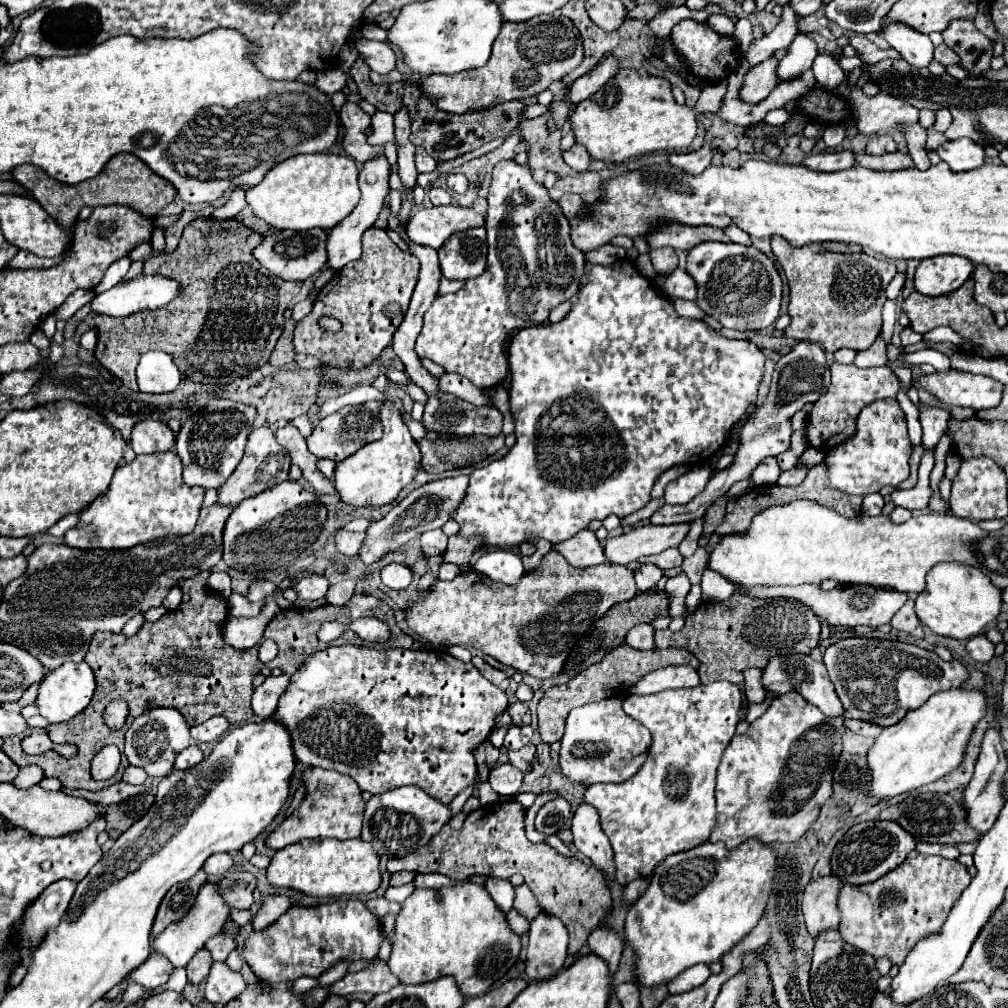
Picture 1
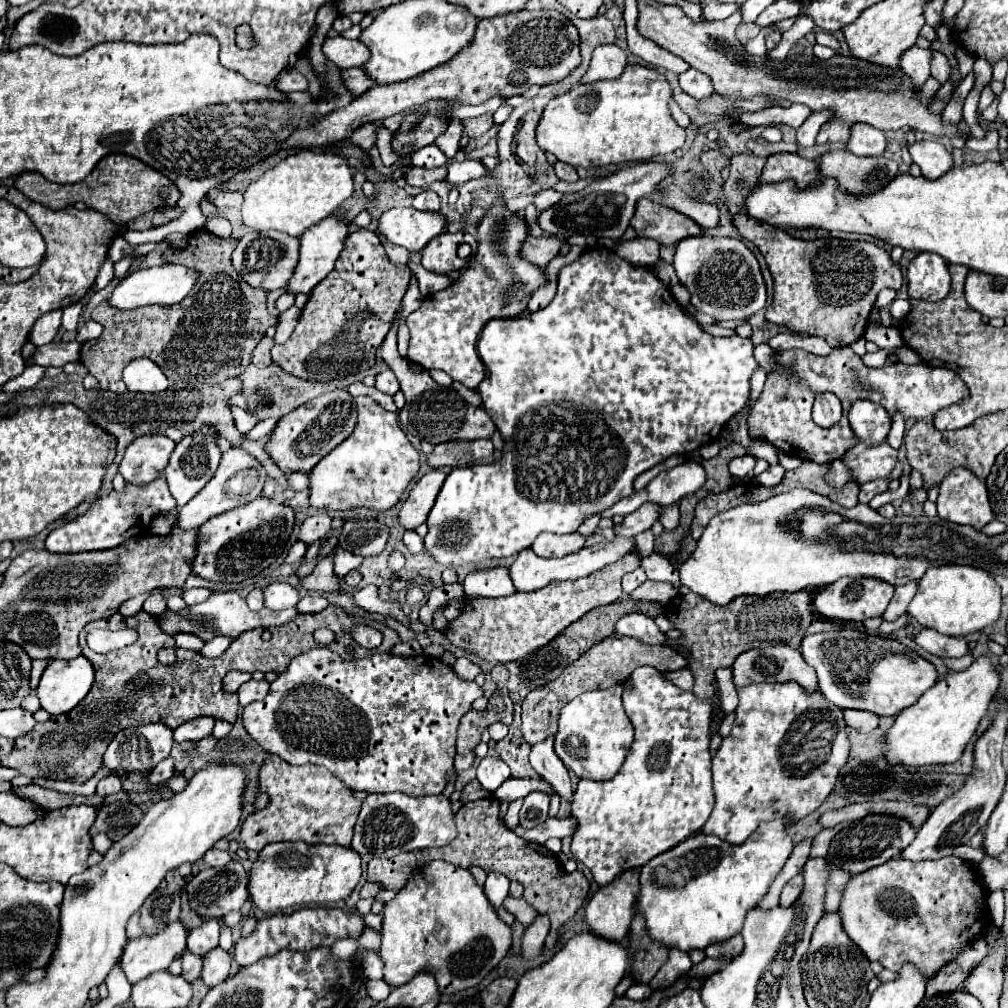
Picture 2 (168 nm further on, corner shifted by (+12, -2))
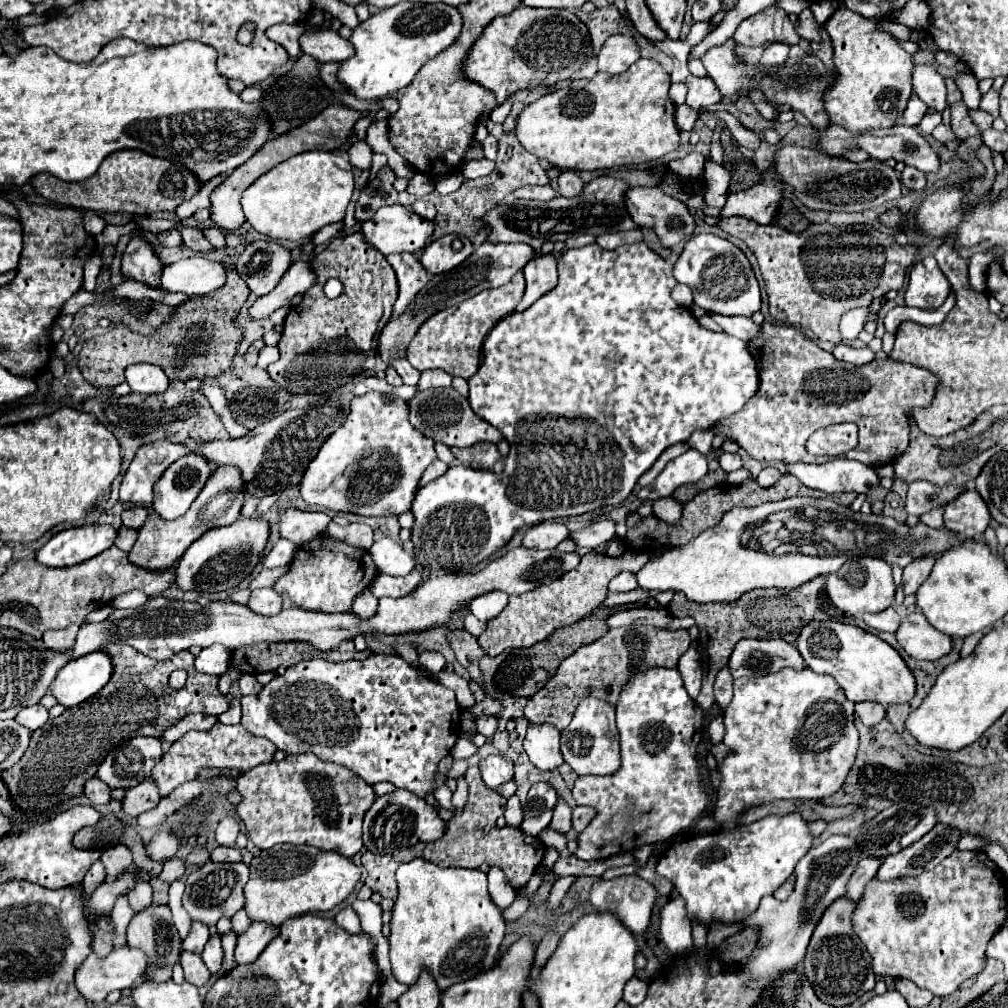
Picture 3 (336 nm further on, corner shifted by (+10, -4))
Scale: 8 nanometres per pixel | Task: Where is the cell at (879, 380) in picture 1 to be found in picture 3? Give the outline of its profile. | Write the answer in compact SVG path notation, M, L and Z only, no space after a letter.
M764 322L762 330L756 338L748 342L750 354L756 358L760 364L758 372L758 390L756 394L744 404L742 410L736 414L724 418L718 422L714 428L716 434L734 440L744 448L754 460L776 460L784 464L794 464L794 462L806 462L822 464L830 458L808 456L804 450L806 440L810 434L814 434L818 428L840 424L840 422L854 422L860 430L860 444L858 448L850 450L844 458L858 460L862 464L870 464L872 468L878 468L882 464L894 462L906 448L908 448L908 416L910 408L920 406L924 408L930 404L934 398L934 388L936 388L936 376L926 372L924 368L916 368L912 364L902 364L902 362L892 362L886 358L874 358L872 362L864 366L854 366L842 360L836 360L832 352L826 352L814 344L806 334L802 334L800 328L794 326L778 326L772 322Z

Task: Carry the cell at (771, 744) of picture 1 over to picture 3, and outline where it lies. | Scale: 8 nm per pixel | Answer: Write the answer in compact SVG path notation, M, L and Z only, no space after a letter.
M804 666L802 670L794 670L794 668L782 668L776 674L768 674L762 678L738 678L734 680L734 698L732 702L726 706L724 710L724 726L726 726L726 736L724 736L724 746L728 748L728 754L720 766L722 772L722 784L720 790L716 794L716 802L714 802L714 816L718 816L718 820L722 820L722 826L726 828L734 828L734 816L738 816L738 812L744 812L750 806L758 806L764 804L766 800L792 800L792 798L806 798L806 800L824 800L828 796L832 796L846 780L848 770L854 764L854 756L858 750L858 730L854 726L854 704L850 700L846 700L842 688L838 686L838 682L828 676L828 674L816 674L814 670L810 670L808 666Z

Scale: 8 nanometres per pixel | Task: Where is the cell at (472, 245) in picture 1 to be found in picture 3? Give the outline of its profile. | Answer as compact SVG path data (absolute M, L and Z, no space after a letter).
M444 236L440 240L434 240L430 242L424 250L422 250L422 256L420 256L420 262L422 266L430 272L430 274L442 274L442 272L448 272L452 268L456 268L458 264L462 264L470 252L472 252L472 244L470 240L462 240L462 250L454 250L452 248L452 242L456 240L456 236Z

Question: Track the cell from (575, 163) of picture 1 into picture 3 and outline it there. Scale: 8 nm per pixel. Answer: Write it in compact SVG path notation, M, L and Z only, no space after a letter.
M564 170L560 176L558 176L558 194L564 196L564 198L574 198L574 196L580 196L584 188L584 182L580 180L580 176L572 170Z

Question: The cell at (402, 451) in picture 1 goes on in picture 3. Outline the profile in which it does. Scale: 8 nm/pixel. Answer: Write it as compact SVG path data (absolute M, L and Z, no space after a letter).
M368 392L354 398L346 422L320 446L300 482L300 494L308 504L332 512L360 516L386 516L410 510L426 466L436 460L434 438L424 436L408 420L408 402L392 394Z

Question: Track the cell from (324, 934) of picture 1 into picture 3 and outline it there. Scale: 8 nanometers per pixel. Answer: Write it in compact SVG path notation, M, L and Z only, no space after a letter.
M252 922L246 932L238 934L238 942L234 950L236 964L252 964L276 934L278 928L270 928L270 924Z

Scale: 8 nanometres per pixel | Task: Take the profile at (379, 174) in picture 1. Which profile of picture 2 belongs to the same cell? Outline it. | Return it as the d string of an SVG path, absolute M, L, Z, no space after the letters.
M342 208L336 210L334 214L330 214L328 218L320 220L316 226L312 226L300 238L300 244L302 244L300 246L300 262L296 266L296 274L288 282L288 292L306 292L306 294L310 294L312 288L332 272L336 258L344 250L348 232L350 232L348 230L348 218L346 218L346 210L342 210Z

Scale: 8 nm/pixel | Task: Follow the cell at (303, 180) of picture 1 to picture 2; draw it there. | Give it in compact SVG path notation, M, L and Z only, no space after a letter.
M300 150L298 154L286 156L274 168L254 180L244 192L242 218L252 230L280 230L290 236L302 236L310 226L332 214L350 198L352 174L348 162L342 156L330 152Z

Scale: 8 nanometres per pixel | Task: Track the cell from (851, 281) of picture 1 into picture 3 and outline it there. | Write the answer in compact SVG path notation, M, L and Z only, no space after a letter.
M734 216L722 218L716 226L746 242L754 252L766 284L770 316L828 342L842 340L838 322L844 312L870 304L888 290L900 290L906 268L920 254L920 246L900 246L892 234L866 224L834 226L824 222L810 224L804 232L794 234L776 224L760 226Z

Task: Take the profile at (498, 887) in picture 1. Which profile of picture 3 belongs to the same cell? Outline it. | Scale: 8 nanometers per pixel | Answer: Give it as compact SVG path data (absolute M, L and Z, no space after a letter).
M490 868L488 872L488 890L490 890L490 896L494 900L494 904L504 910L508 908L512 902L514 902L514 896L516 896L516 890L512 888L512 884L506 880L506 874L500 870L500 868Z

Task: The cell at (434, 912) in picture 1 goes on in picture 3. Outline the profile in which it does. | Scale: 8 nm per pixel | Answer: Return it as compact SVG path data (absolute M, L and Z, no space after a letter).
M422 858L400 864L396 870L400 894L390 922L390 962L398 982L414 984L422 970L428 970L438 988L446 990L456 982L490 968L500 954L504 918L490 900L486 874L468 868L438 868Z

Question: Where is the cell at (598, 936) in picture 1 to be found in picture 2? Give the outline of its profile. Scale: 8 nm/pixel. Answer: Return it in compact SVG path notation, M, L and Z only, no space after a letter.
M628 870L616 882L600 888L586 906L588 932L610 942L620 942L628 934L638 890L638 870Z

